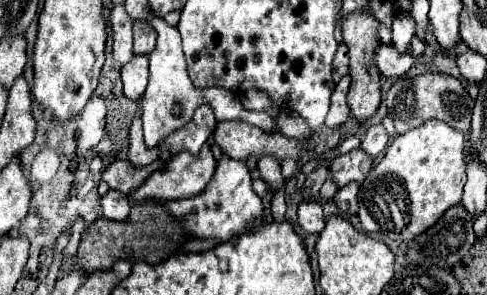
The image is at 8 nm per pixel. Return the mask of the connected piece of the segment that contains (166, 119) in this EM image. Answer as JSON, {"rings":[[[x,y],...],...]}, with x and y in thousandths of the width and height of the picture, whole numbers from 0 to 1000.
{"rings":[[[316,58],[304,64],[324,112],[324,153],[320,166],[304,186],[308,200],[308,281],[300,315],[287,336],[287,363],[292,363],[292,417],[296,417],[296,492],[304,505],[316,505],[329,478],[341,471],[341,458],[374,437],[398,390],[398,376],[423,349],[439,369],[439,390],[448,410],[464,410],[464,403],[493,403],[505,417],[517,417],[526,431],[550,437],[559,444],[559,403],[542,383],[542,376],[509,376],[497,363],[489,322],[480,322],[468,302],[452,302],[452,295],[435,295],[435,302],[402,302],[382,247],[382,214],[378,214],[378,180],[374,180],[374,153],[370,153],[370,119],[361,105],[361,92],[349,92],[337,64]]]}

